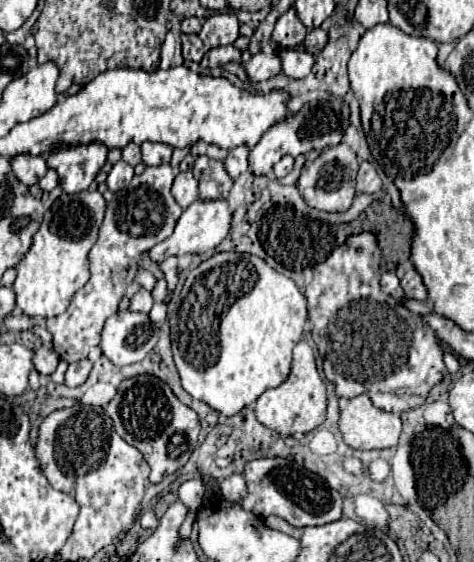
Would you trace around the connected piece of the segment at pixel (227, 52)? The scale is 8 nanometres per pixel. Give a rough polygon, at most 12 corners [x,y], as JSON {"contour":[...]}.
{"contour":[[235,45],[208,51],[200,62],[202,69],[223,67],[241,61]]}

